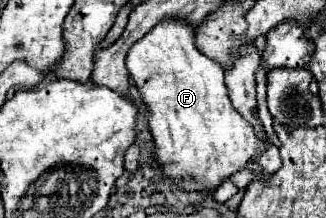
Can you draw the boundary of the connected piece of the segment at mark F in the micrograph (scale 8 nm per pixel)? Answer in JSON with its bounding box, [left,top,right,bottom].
[127,16,265,192]

